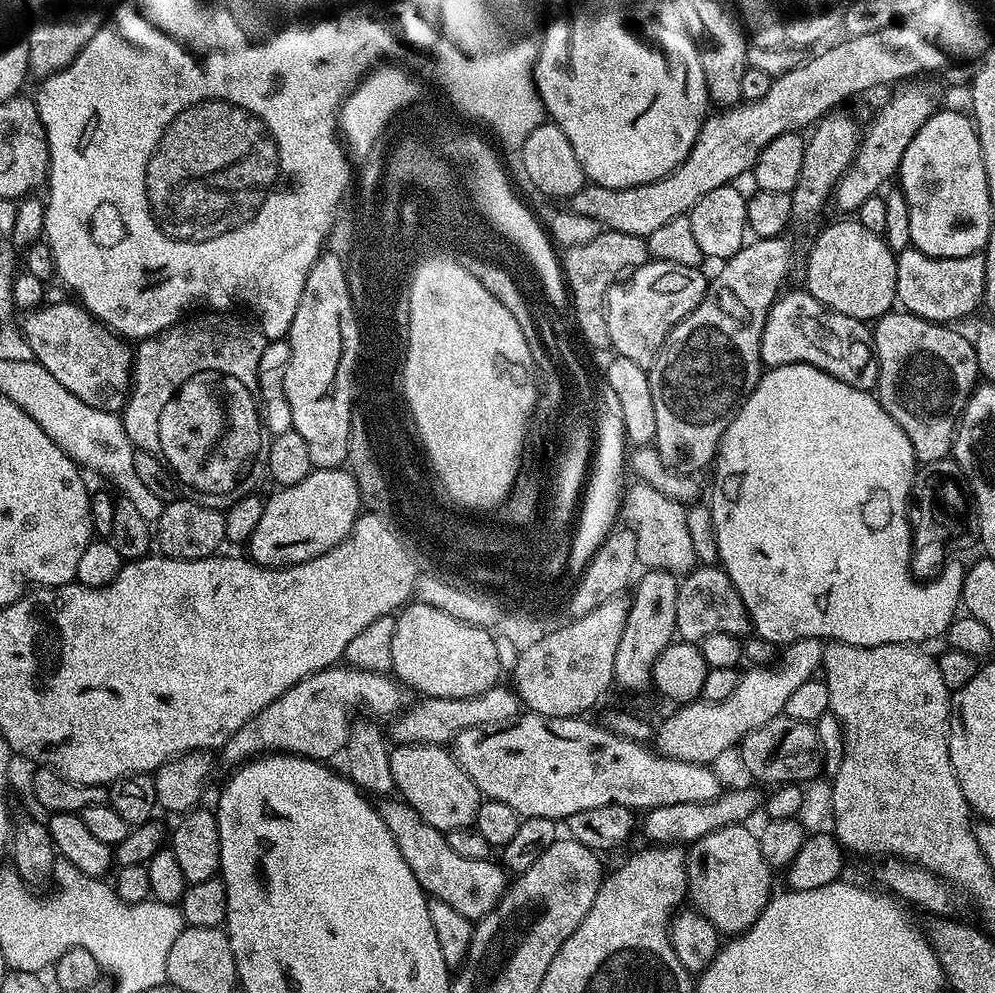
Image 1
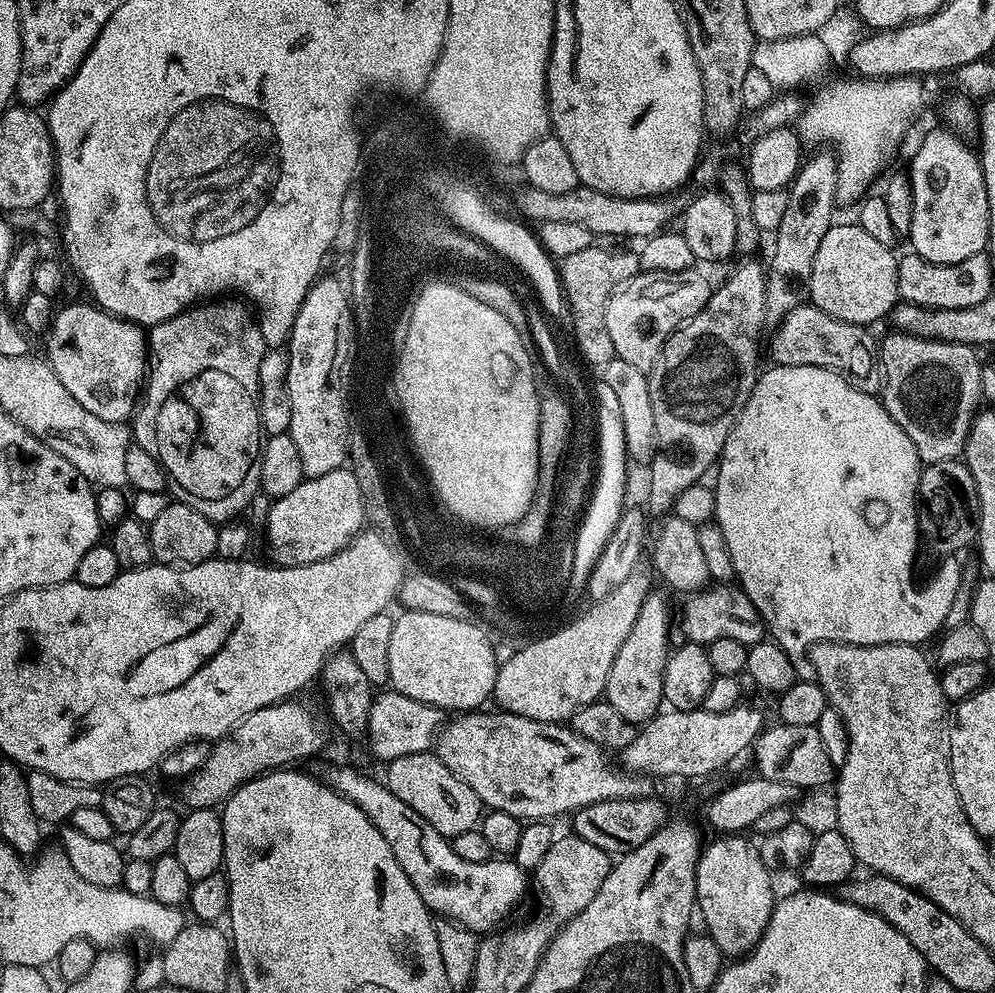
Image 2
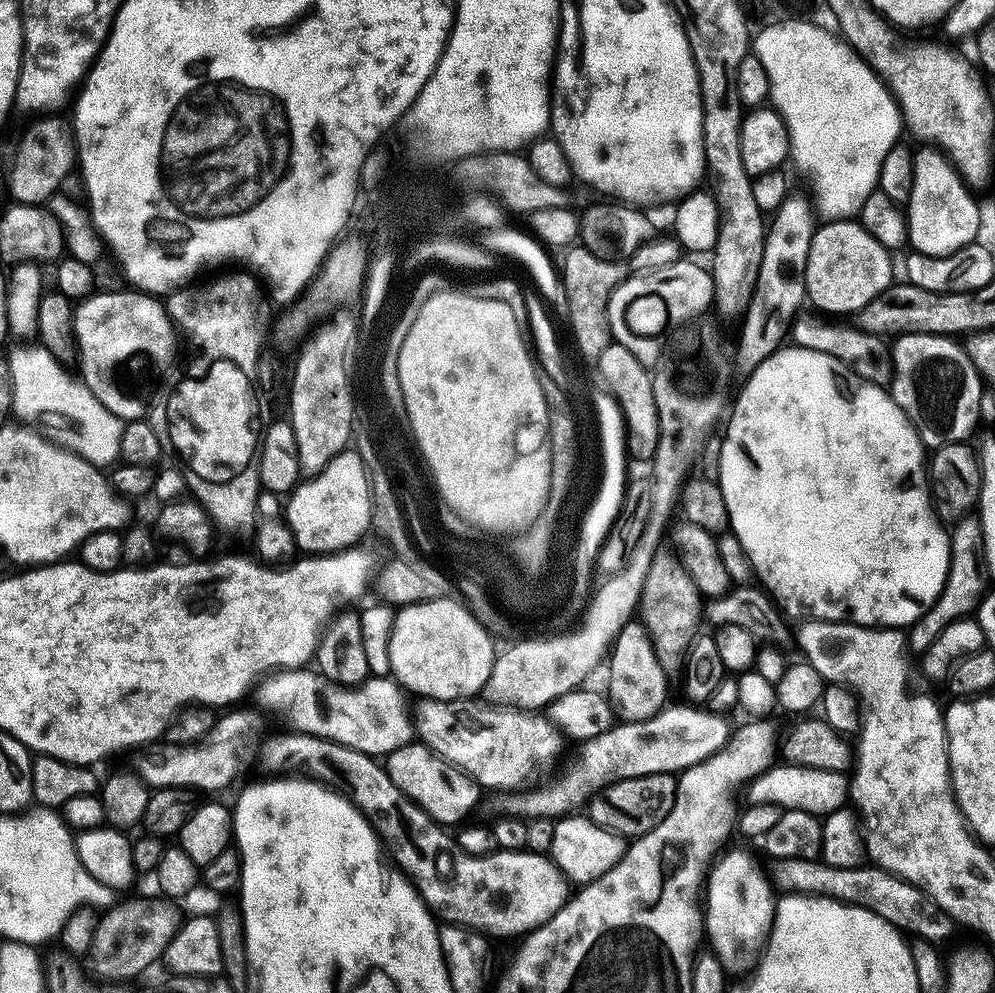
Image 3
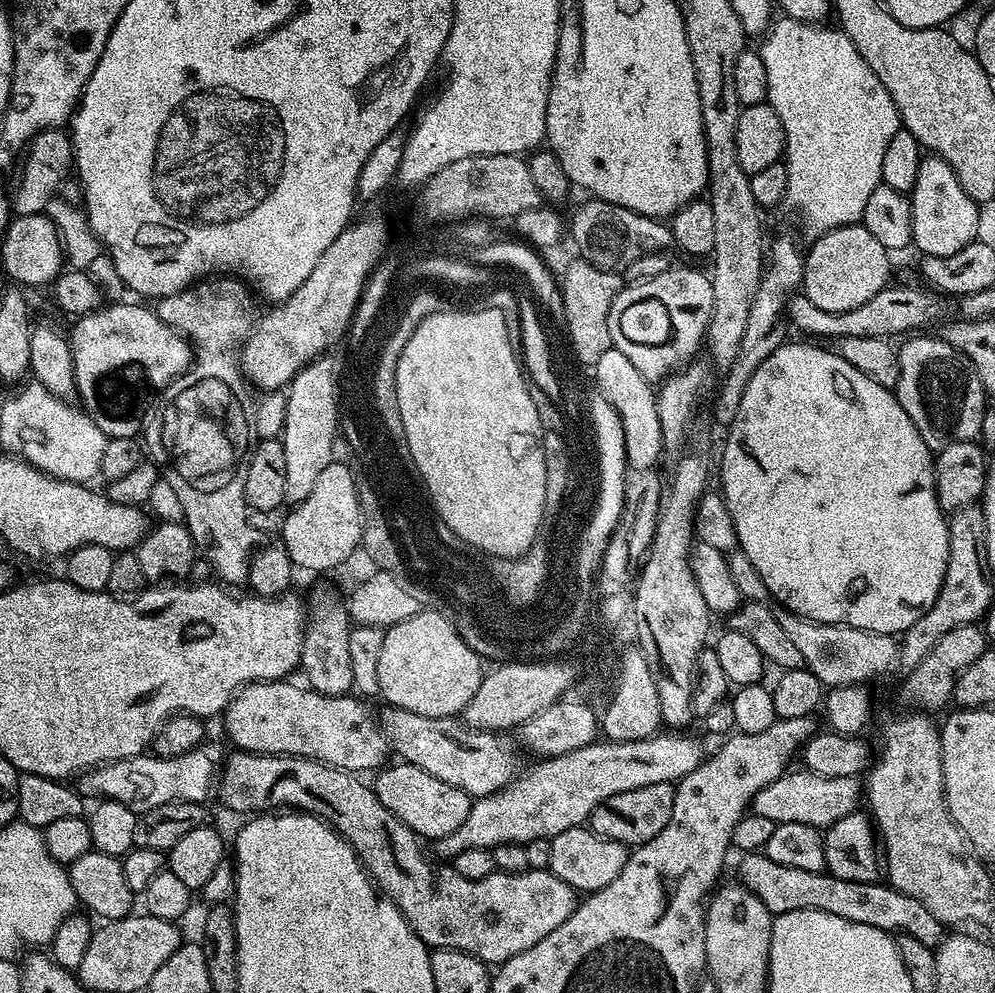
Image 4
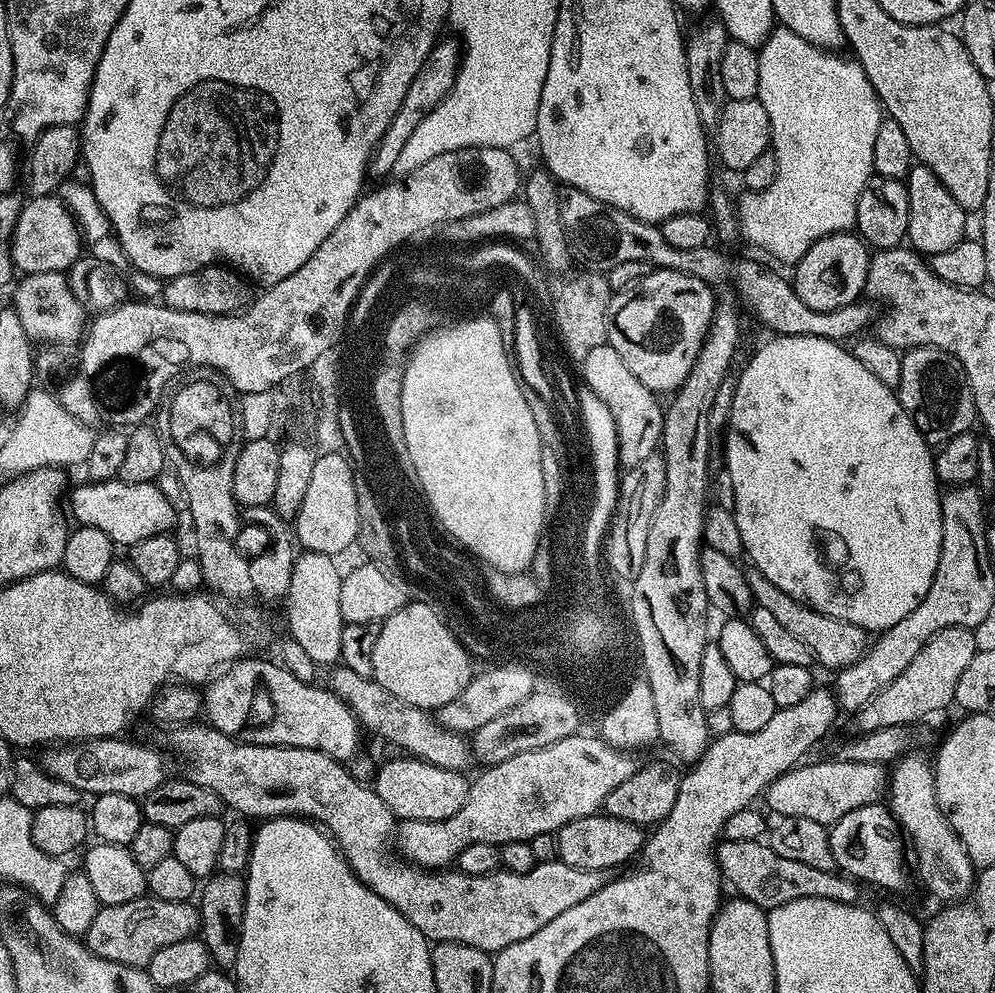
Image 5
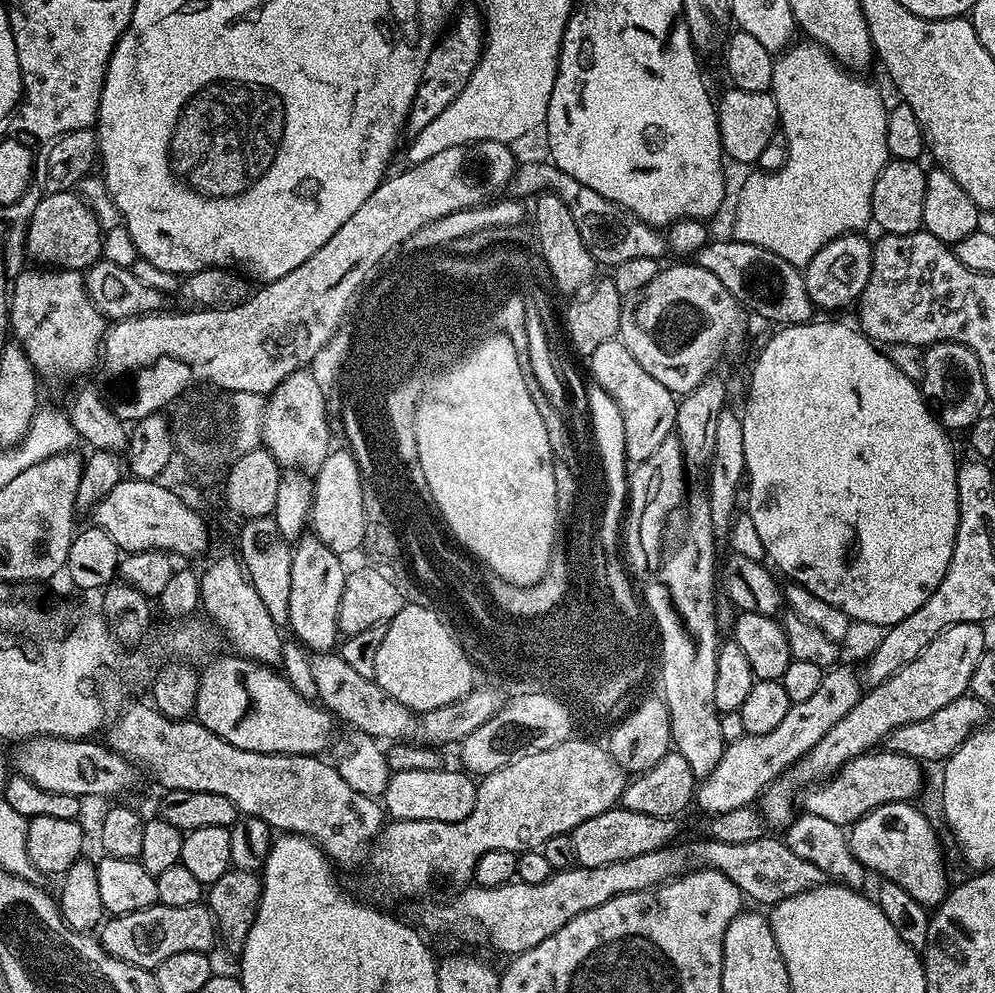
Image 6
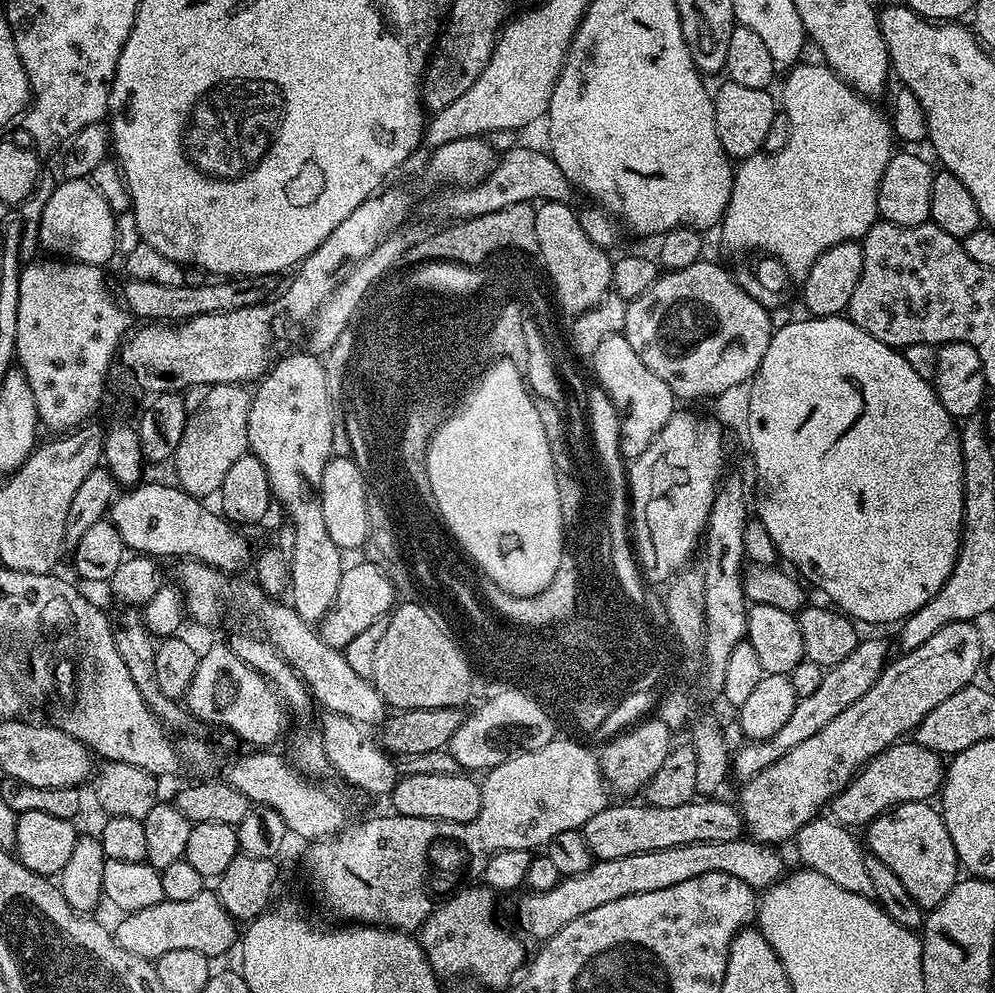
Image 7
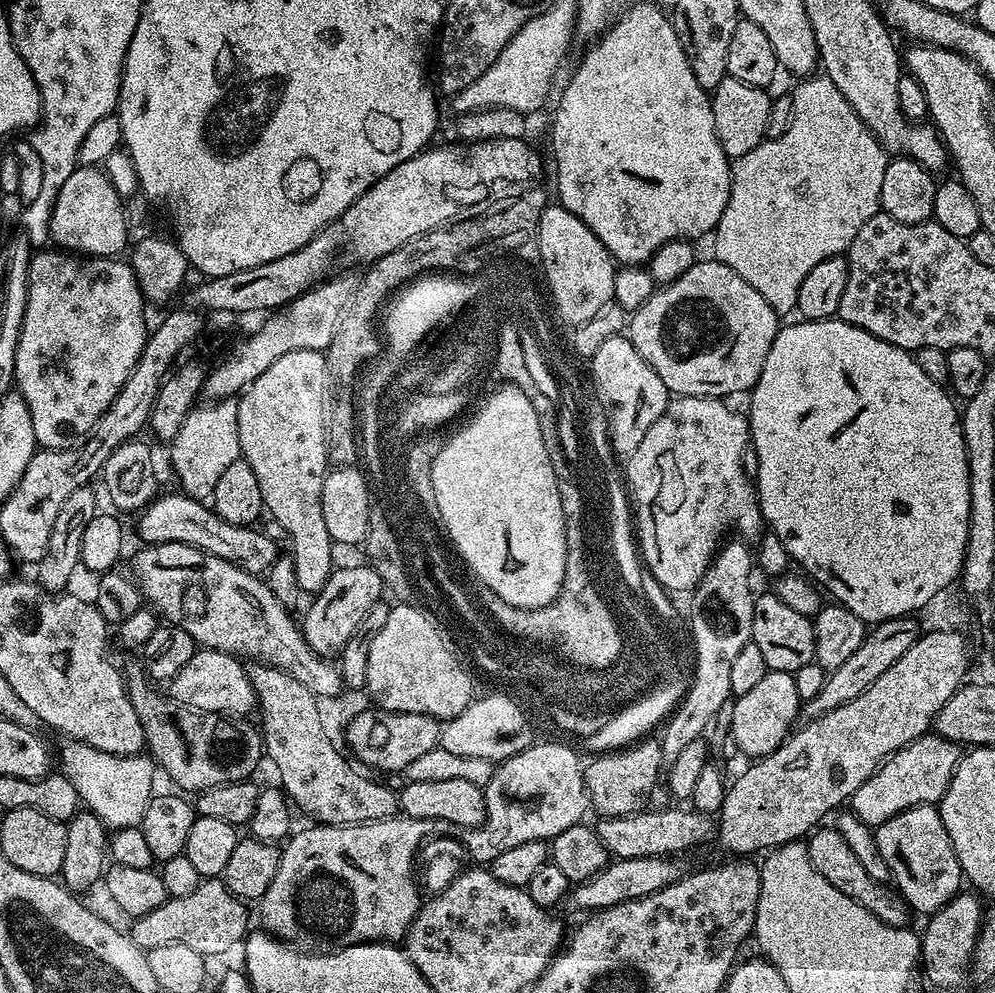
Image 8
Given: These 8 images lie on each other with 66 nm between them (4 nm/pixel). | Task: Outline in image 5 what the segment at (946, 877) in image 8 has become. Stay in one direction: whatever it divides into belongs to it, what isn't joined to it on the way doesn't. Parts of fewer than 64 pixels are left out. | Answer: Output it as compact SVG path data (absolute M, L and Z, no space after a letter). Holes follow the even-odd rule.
M879 803L850 810L850 814L831 825L828 841L832 846L835 865L840 866L841 873L860 882L869 880L872 884L881 884L884 888L907 886L908 864L904 861L906 840L891 807Z

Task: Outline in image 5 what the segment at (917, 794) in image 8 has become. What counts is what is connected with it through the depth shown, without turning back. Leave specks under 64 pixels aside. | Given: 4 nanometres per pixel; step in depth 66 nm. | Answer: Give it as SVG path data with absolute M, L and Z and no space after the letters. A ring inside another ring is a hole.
M843 758L828 760L825 764L807 764L784 772L766 790L766 801L777 812L777 817L810 818L819 824L831 826L850 814L850 810L881 803L890 788L890 772L882 764Z

